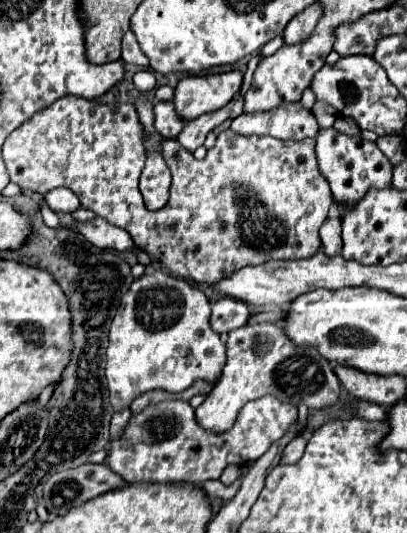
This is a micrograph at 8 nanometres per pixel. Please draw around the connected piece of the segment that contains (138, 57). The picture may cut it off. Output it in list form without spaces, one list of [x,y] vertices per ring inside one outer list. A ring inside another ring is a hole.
[[[128,31],[124,35],[124,41],[122,41],[122,61],[126,63],[134,63],[134,65],[140,65],[140,67],[148,67],[148,57],[142,53],[138,41],[136,41],[136,35],[132,31]]]

